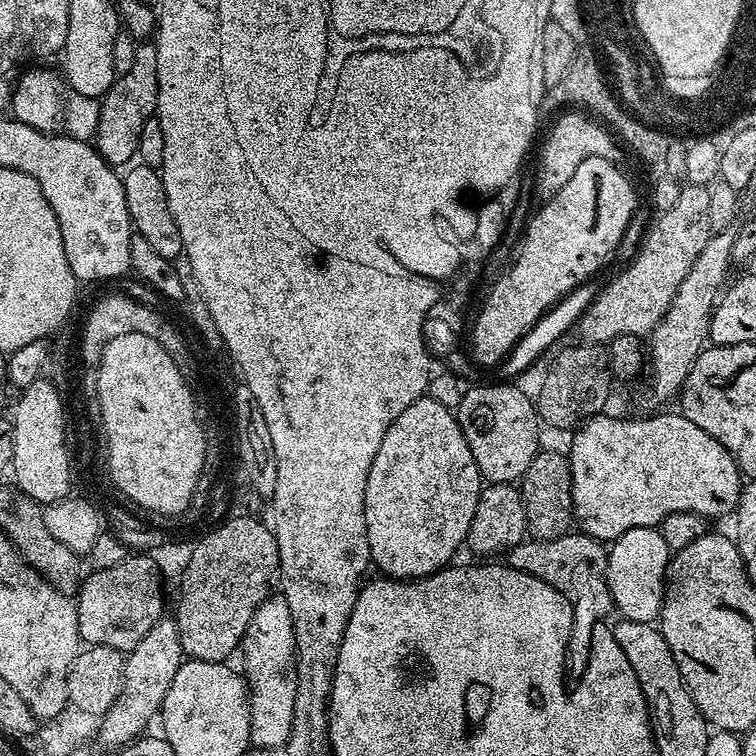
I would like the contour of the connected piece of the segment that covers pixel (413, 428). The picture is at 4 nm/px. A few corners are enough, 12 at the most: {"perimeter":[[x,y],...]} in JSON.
{"perimeter":[[427,394],[366,482],[370,560],[423,580],[465,547],[482,477]]}

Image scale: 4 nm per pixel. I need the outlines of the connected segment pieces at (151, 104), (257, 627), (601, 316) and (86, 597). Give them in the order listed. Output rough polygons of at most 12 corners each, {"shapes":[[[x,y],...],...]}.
{"shapes":[[[156,45],[100,100],[94,147],[106,163],[137,159],[158,102]],[[283,595],[244,635],[253,748],[292,729],[296,635]],[[685,183],[578,330],[592,346],[647,337],[714,229]],[[151,555],[96,568],[75,597],[85,645],[131,652],[165,615]]]}

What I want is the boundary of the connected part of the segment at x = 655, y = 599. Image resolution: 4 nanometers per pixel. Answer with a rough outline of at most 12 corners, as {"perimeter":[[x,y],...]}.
{"perimeter":[[659,527],[607,549],[607,595],[626,620],[656,624],[670,550]]}

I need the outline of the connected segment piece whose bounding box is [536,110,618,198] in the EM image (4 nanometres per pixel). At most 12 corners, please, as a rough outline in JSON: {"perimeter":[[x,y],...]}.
{"perimeter":[[568,110],[540,148],[536,192],[547,198],[586,158],[617,159],[617,137]]}

